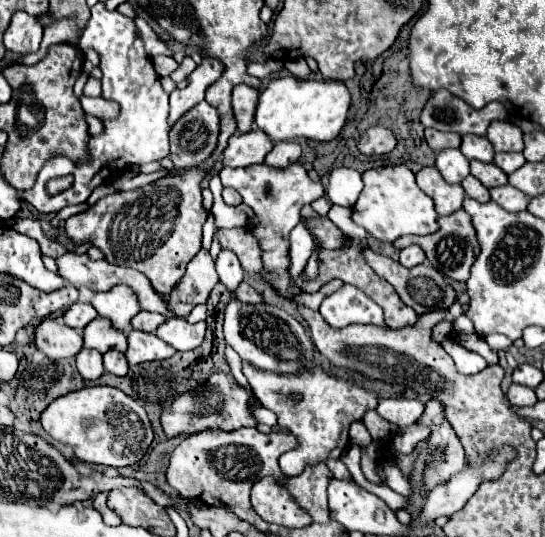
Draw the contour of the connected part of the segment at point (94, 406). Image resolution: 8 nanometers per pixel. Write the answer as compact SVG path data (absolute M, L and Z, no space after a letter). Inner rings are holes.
M92 386L56 398L40 418L44 430L58 442L70 444L78 460L96 466L132 466L152 444L152 426L146 410L118 388Z

